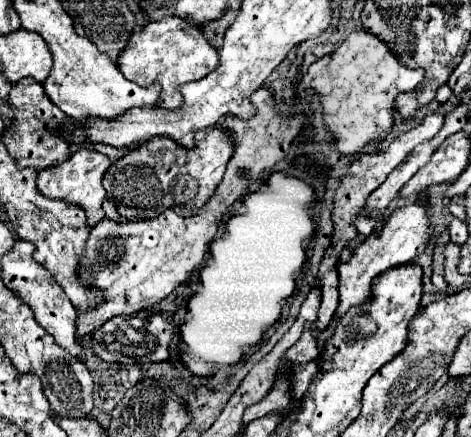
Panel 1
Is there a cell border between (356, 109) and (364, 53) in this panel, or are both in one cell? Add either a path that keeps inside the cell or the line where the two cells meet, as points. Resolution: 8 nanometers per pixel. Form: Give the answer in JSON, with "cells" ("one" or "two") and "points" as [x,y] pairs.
{"cells":"one","points":[[354,82]]}

